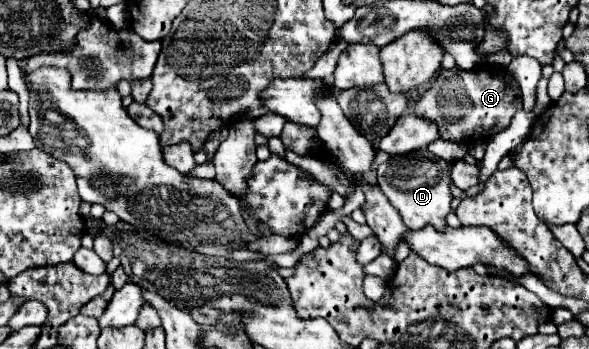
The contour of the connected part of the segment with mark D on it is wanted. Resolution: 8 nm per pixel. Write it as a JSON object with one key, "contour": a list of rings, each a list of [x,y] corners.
{"contour":[[[428,150],[408,152],[404,156],[392,156],[388,162],[378,166],[378,186],[390,204],[400,212],[408,230],[424,228],[432,224],[436,230],[446,228],[446,216],[450,214],[450,178],[448,162],[436,158]]]}

